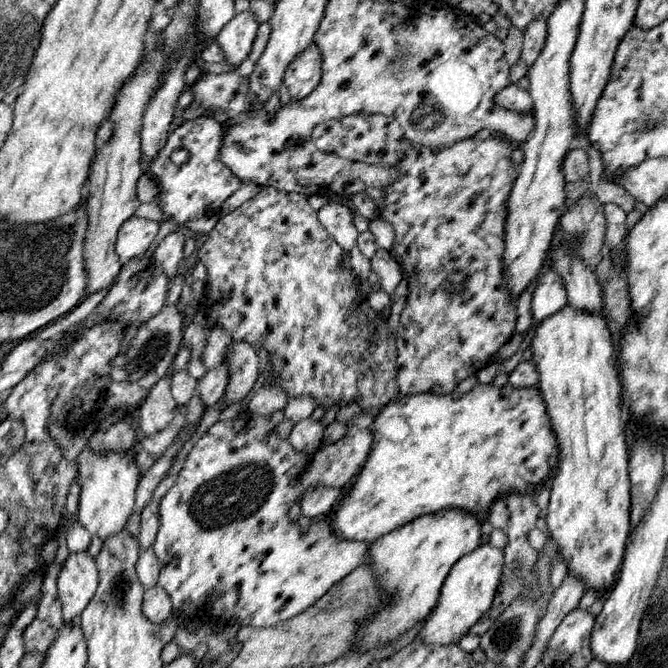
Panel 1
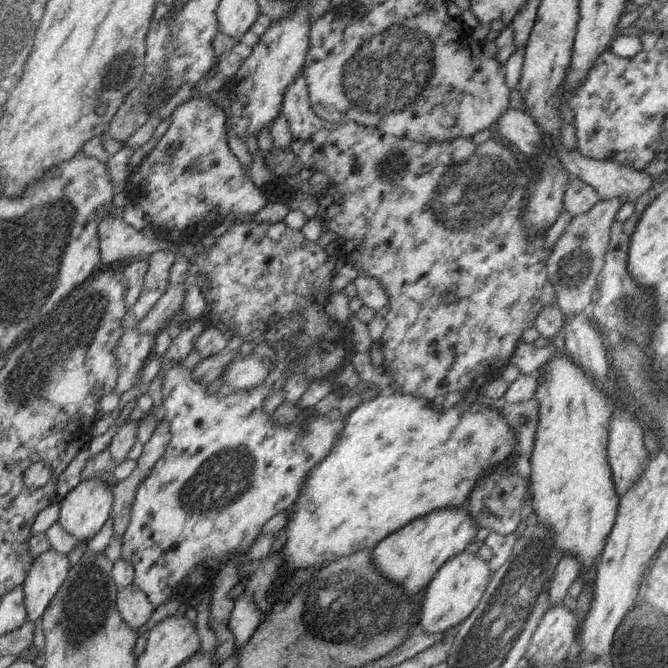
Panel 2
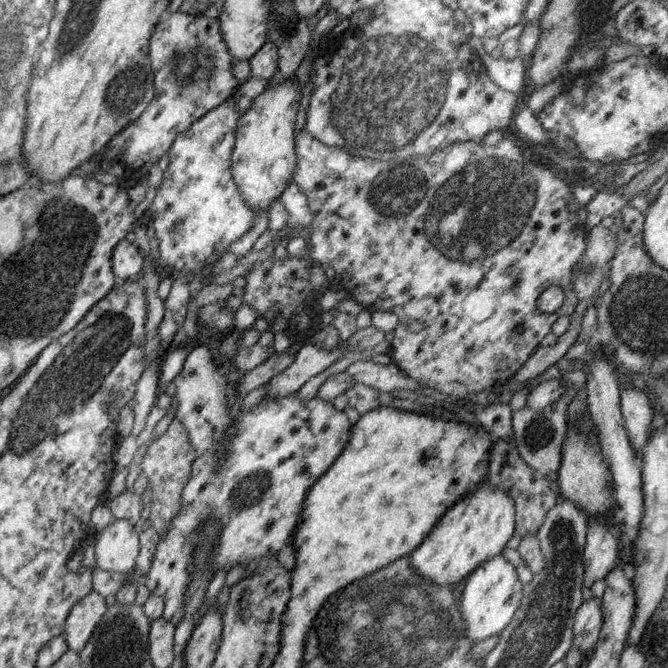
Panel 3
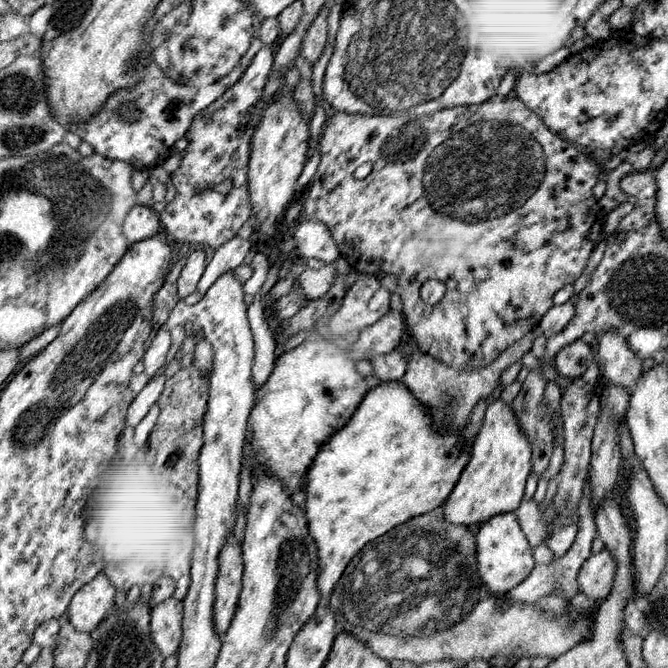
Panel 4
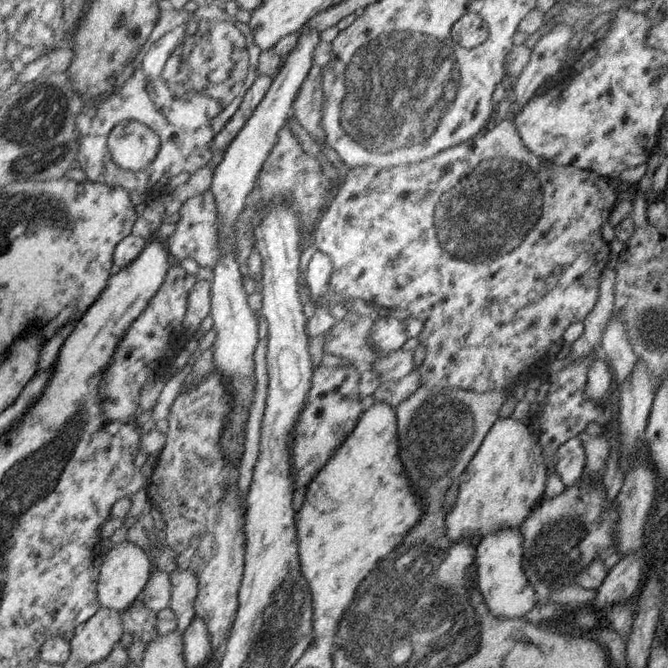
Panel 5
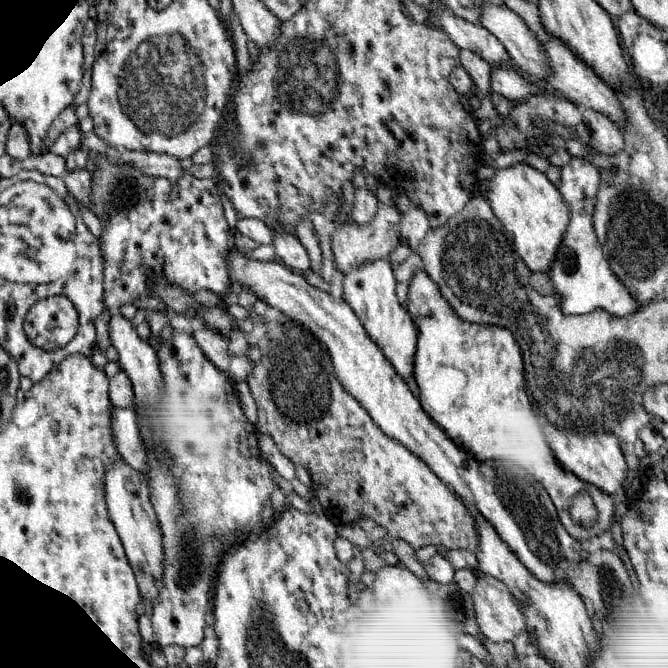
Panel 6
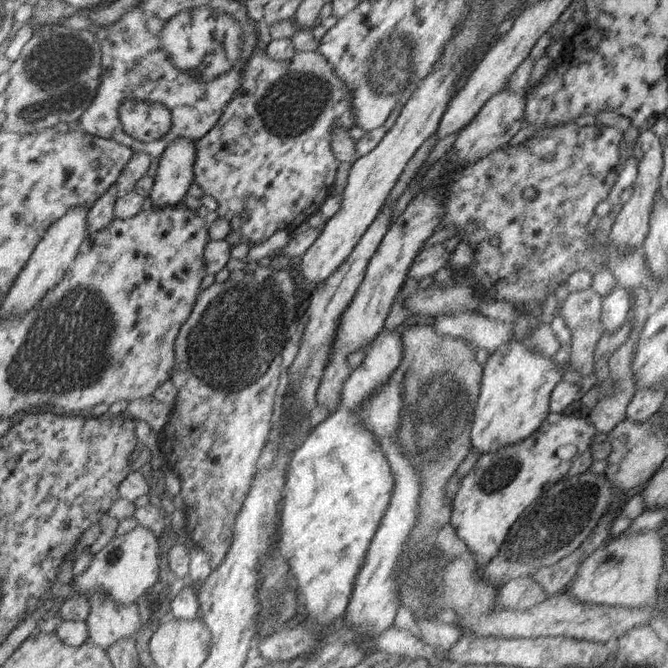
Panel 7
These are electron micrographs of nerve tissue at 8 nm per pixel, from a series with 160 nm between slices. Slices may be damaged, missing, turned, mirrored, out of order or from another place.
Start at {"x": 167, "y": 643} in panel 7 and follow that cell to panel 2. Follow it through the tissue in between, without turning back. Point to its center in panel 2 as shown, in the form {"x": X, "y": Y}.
{"x": 135, "y": 608}

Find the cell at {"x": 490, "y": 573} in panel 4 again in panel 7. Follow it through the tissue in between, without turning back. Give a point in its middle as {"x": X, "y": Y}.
{"x": 496, "y": 493}

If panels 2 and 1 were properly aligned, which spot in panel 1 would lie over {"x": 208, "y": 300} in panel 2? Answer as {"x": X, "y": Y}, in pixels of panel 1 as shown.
{"x": 229, "y": 281}

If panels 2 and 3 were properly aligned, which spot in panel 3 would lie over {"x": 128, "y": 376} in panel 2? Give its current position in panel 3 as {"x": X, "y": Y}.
{"x": 143, "y": 403}

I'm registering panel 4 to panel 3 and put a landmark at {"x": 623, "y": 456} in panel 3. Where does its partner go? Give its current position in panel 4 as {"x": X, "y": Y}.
{"x": 619, "y": 425}

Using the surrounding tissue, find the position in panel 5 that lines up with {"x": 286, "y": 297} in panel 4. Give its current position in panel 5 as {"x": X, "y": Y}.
{"x": 293, "y": 332}

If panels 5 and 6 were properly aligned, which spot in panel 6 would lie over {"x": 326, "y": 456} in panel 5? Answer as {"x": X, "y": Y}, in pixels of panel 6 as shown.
{"x": 414, "y": 360}

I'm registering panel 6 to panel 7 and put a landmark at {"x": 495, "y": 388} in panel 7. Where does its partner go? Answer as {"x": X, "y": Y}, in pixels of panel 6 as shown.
{"x": 495, "y": 201}

